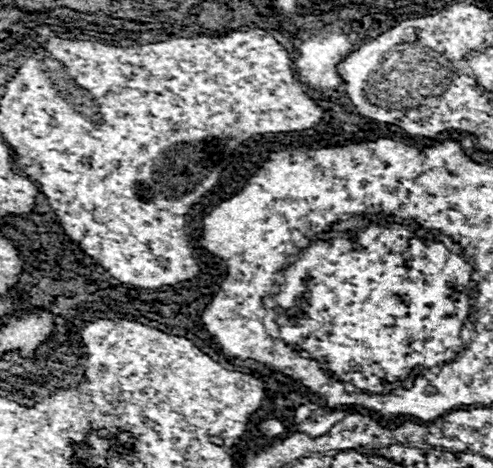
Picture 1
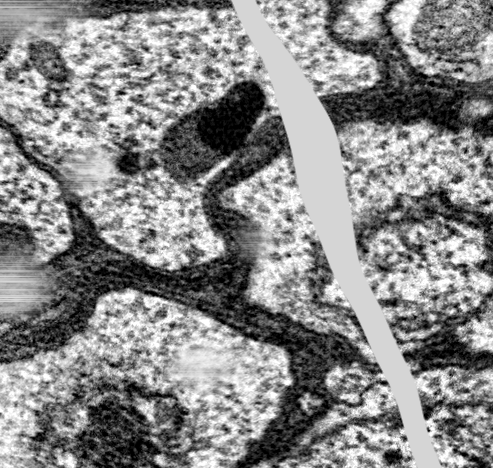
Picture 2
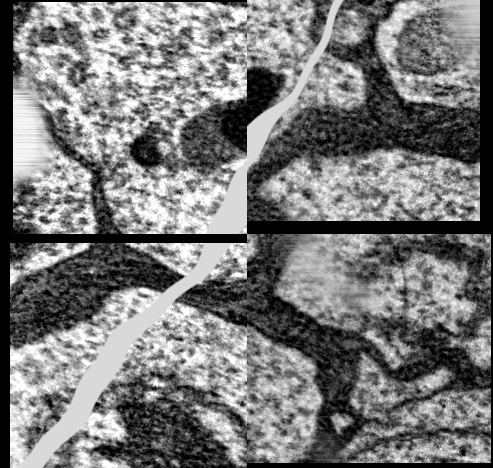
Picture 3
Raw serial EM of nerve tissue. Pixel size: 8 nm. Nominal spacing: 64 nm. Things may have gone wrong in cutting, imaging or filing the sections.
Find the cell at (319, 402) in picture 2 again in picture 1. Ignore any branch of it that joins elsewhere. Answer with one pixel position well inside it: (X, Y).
(272, 427)

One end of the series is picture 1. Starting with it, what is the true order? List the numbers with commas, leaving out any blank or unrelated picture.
1, 2, 3

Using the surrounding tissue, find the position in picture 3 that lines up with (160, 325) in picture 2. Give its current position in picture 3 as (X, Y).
(195, 337)

